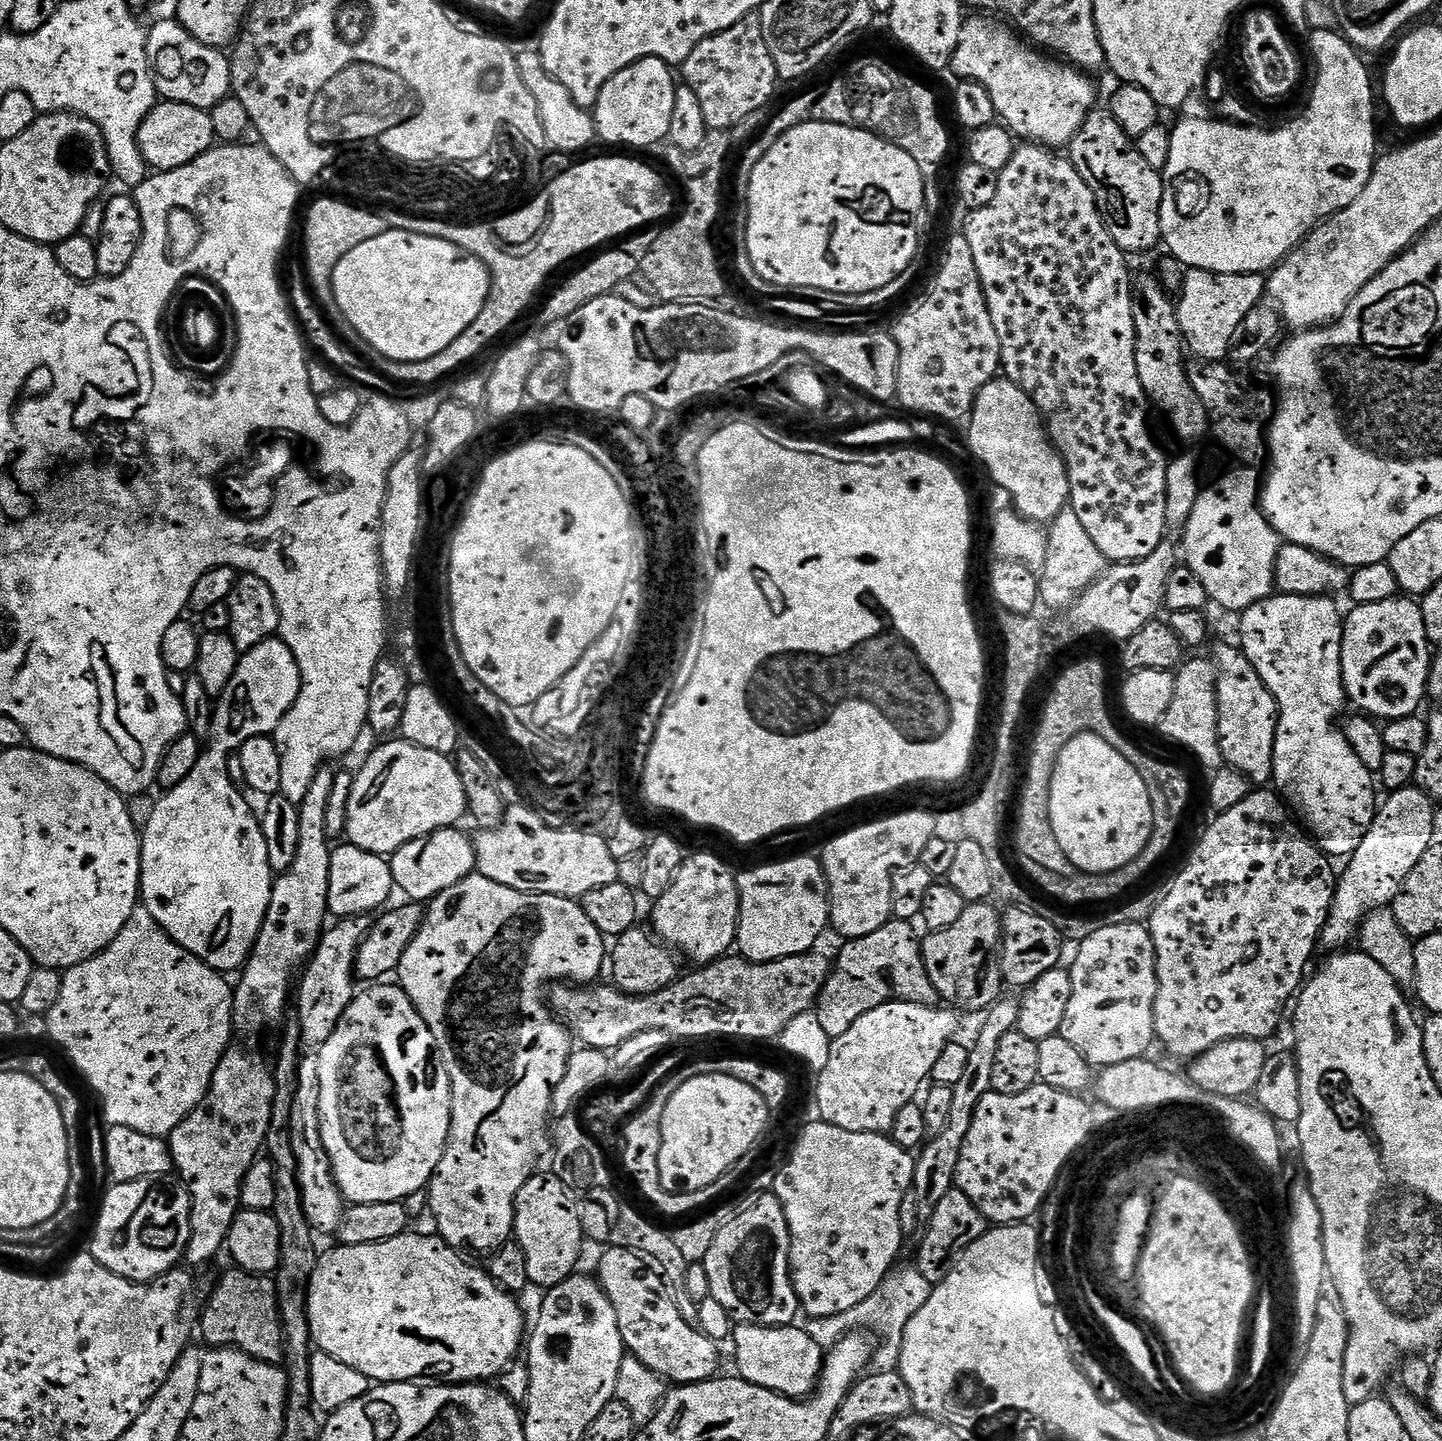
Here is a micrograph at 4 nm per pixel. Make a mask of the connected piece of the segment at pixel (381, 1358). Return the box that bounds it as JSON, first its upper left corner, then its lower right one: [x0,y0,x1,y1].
[308,1230,526,1384]

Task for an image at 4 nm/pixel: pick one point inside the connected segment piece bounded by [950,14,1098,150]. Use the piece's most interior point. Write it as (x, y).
(1040, 101)

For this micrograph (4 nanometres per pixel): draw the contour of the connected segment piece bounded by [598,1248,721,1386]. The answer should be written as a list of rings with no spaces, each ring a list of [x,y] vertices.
[[[604,1248],[601,1253],[598,1279],[614,1306],[614,1314],[618,1314],[618,1330],[624,1339],[627,1355],[642,1362],[642,1366],[649,1368],[661,1380],[673,1380],[671,1383],[676,1386],[713,1379],[721,1371],[717,1341],[705,1336],[699,1328],[690,1326],[690,1322],[686,1322],[686,1318],[678,1314],[678,1306],[674,1306],[674,1302],[668,1297],[668,1287],[665,1286],[657,1265],[647,1256],[640,1256],[637,1252],[625,1248]]]

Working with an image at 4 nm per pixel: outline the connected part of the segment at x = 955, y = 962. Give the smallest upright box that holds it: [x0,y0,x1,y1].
[920,903,1004,1013]

